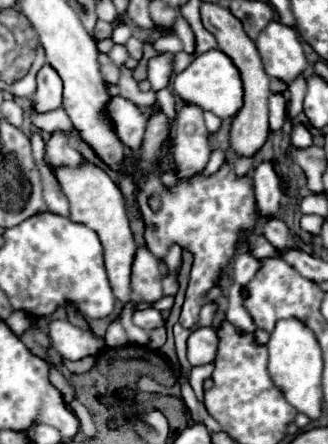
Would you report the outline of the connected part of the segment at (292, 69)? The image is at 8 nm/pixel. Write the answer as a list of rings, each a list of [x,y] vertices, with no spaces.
[[[272,21],[258,35],[256,49],[260,51],[264,71],[284,83],[292,83],[308,67],[298,35],[280,21]]]

